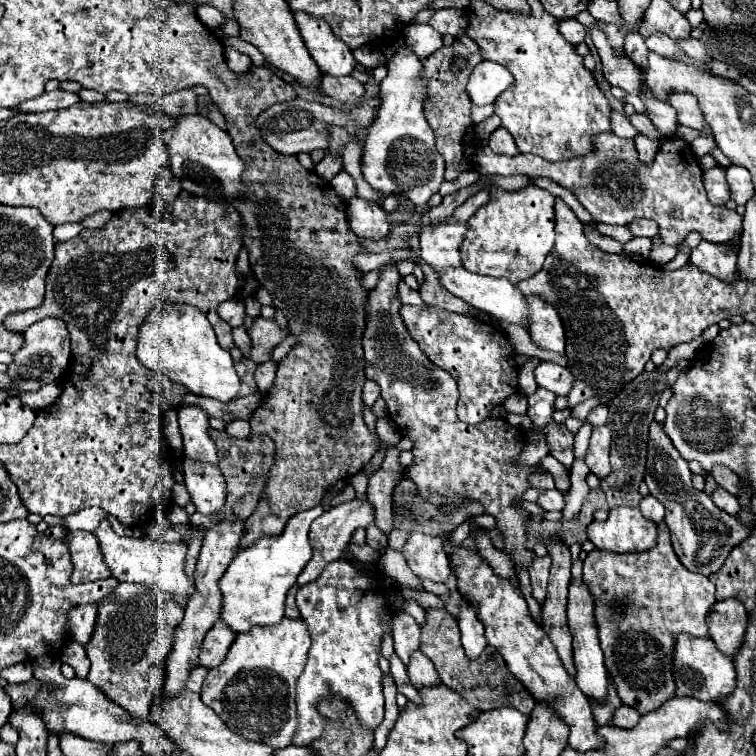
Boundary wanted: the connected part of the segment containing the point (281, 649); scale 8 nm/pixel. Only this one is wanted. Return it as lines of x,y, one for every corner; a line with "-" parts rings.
284,618
276,626
260,626
238,634
226,660
208,670
200,692
202,702
210,706
232,732
268,744
270,748
290,746
298,728
296,680
306,666
310,642
308,626
304,626
302,618

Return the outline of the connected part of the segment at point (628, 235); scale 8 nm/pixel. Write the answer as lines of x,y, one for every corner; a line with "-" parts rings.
597,222
594,226
600,233
610,236
622,244
625,244
634,238
633,234
628,230
628,226
607,225

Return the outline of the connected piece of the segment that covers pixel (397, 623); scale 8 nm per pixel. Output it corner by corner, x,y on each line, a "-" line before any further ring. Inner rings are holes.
398,612
392,618
394,634
394,652
404,664
408,664
410,654
420,648
420,626
408,612

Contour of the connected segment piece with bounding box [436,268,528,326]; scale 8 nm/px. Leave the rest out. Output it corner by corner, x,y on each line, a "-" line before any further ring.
448,268
448,270
440,270
436,272
440,284
454,294
456,298
468,302
470,306
474,306
476,310
482,310
498,320
506,320
512,324
526,324
528,322
528,306
524,304
524,296
520,292
516,292
516,286
510,284
508,280
500,280
500,278
490,278
490,276
480,276
480,274
472,274
466,268

